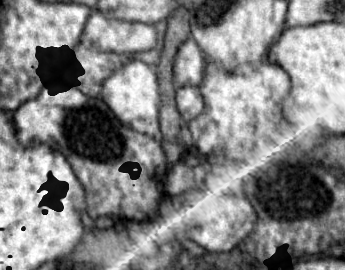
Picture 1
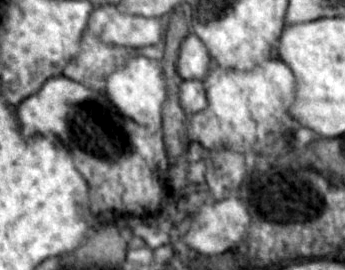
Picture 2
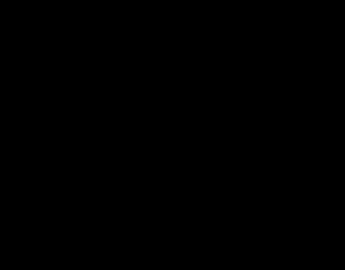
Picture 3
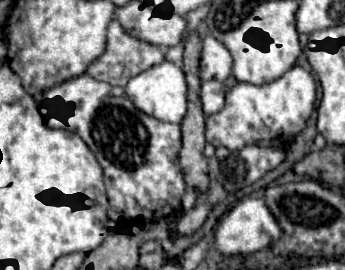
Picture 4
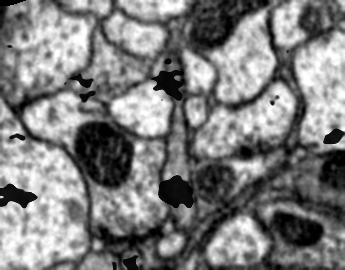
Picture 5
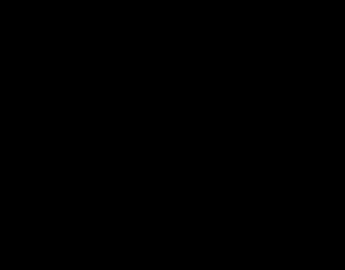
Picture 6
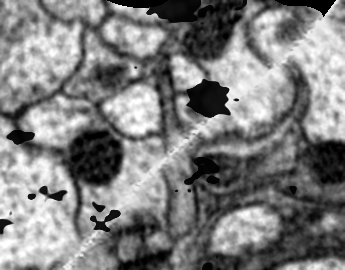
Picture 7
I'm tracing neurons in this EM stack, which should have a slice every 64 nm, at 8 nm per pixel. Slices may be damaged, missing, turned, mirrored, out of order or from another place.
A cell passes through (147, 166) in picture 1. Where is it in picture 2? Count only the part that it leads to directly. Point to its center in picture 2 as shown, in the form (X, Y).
(126, 164)

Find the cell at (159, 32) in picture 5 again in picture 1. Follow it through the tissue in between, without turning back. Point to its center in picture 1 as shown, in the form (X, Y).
(103, 35)

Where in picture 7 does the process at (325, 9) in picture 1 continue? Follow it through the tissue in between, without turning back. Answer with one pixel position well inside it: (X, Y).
(275, 32)

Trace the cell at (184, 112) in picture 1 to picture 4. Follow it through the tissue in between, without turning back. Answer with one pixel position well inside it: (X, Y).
(213, 92)

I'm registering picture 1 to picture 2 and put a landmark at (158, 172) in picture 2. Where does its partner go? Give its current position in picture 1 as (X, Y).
(156, 177)

